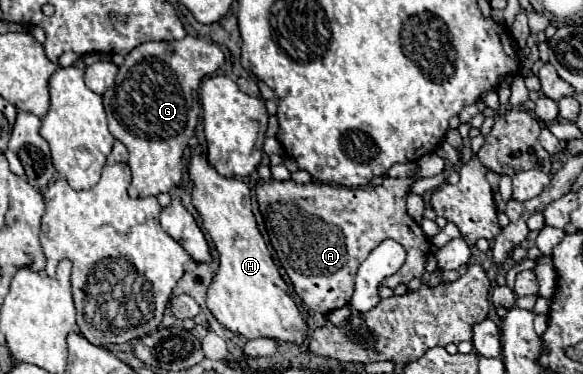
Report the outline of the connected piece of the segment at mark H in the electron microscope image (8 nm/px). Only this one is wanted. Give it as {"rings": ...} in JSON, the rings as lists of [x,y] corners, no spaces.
{"rings":[[[197,152],[189,162],[189,178],[193,184],[191,202],[209,232],[217,252],[219,268],[207,290],[207,308],[211,314],[235,334],[245,338],[277,338],[279,342],[303,342],[307,324],[295,300],[287,294],[267,244],[257,228],[251,212],[251,192],[239,178],[221,176],[207,160],[205,152]]]}

